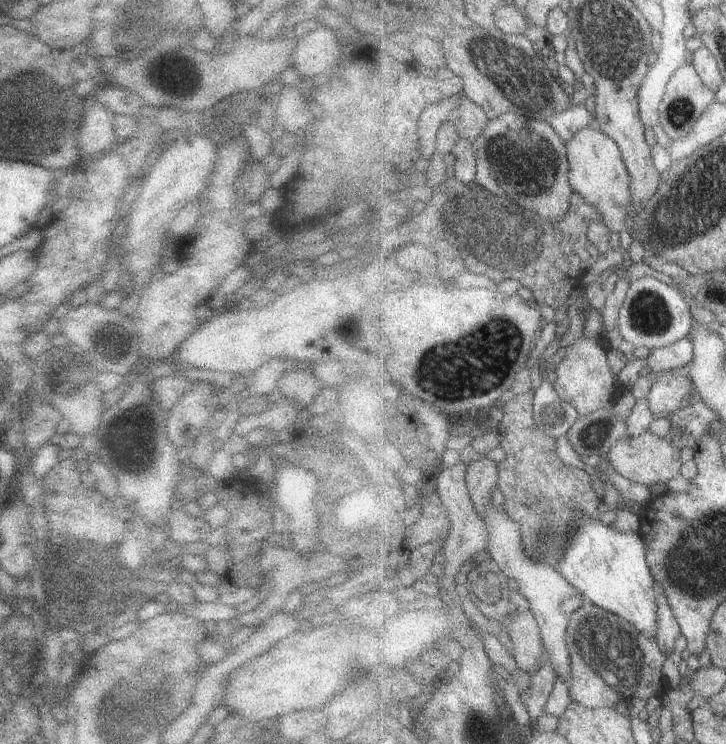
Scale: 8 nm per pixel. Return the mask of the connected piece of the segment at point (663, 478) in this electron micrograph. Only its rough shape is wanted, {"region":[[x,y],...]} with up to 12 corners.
{"region":[[671,437],[621,438],[610,462],[622,476],[656,486],[686,466]]}

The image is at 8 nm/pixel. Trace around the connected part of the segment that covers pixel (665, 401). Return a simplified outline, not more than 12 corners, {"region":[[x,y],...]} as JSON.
{"region":[[655,373],[648,398],[654,412],[678,412],[692,394],[690,376]]}

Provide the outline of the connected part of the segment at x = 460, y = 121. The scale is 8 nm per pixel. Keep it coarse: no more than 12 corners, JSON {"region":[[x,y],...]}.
{"region":[[472,99],[452,113],[461,138],[476,142],[491,122]]}

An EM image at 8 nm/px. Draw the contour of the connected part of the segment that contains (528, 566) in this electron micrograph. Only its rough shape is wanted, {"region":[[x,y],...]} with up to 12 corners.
{"region":[[489,503],[486,552],[515,578],[541,626],[561,679],[571,686],[568,629],[560,606],[580,593],[533,559],[521,524]]}

